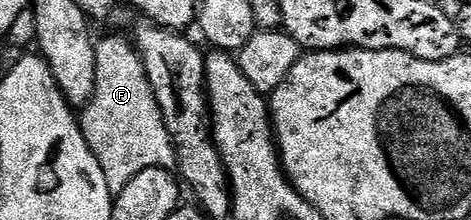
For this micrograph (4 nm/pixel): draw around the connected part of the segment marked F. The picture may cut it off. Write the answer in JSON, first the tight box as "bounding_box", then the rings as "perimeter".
{"bounding_box":[78,39,176,195],"perimeter":[[[99,39],[95,45],[97,85],[93,97],[78,116],[85,141],[105,173],[111,195],[119,195],[125,185],[144,169],[174,170],[176,149],[169,137],[157,97],[149,85],[139,52],[123,39]]]}

